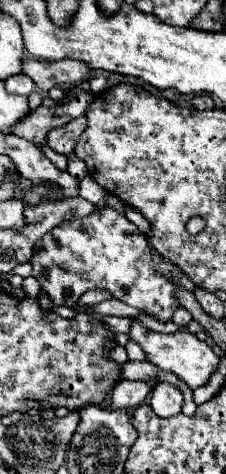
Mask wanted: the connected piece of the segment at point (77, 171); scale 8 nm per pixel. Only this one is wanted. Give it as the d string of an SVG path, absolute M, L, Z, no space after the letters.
M68 156L68 172L74 176L74 178L78 178L78 180L82 180L86 174L88 174L88 170L86 170L86 164L82 164L82 160L78 160L76 156Z

